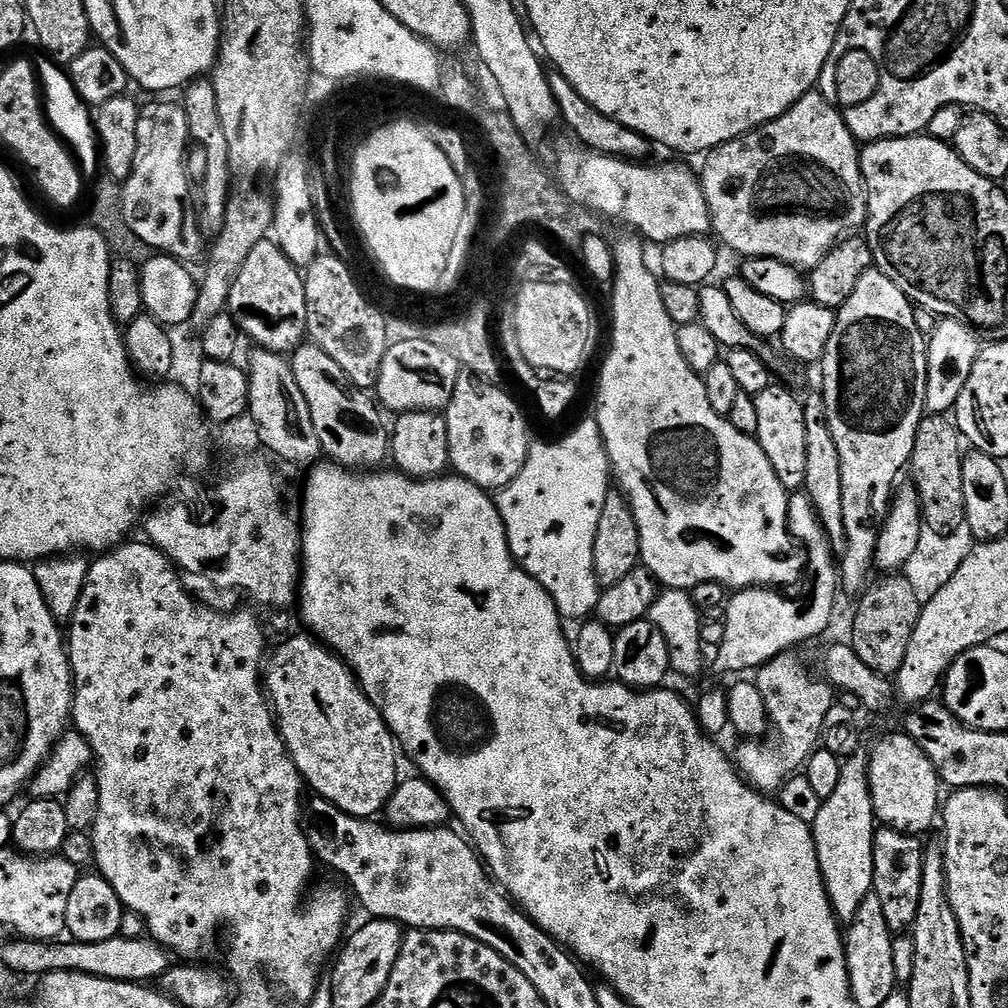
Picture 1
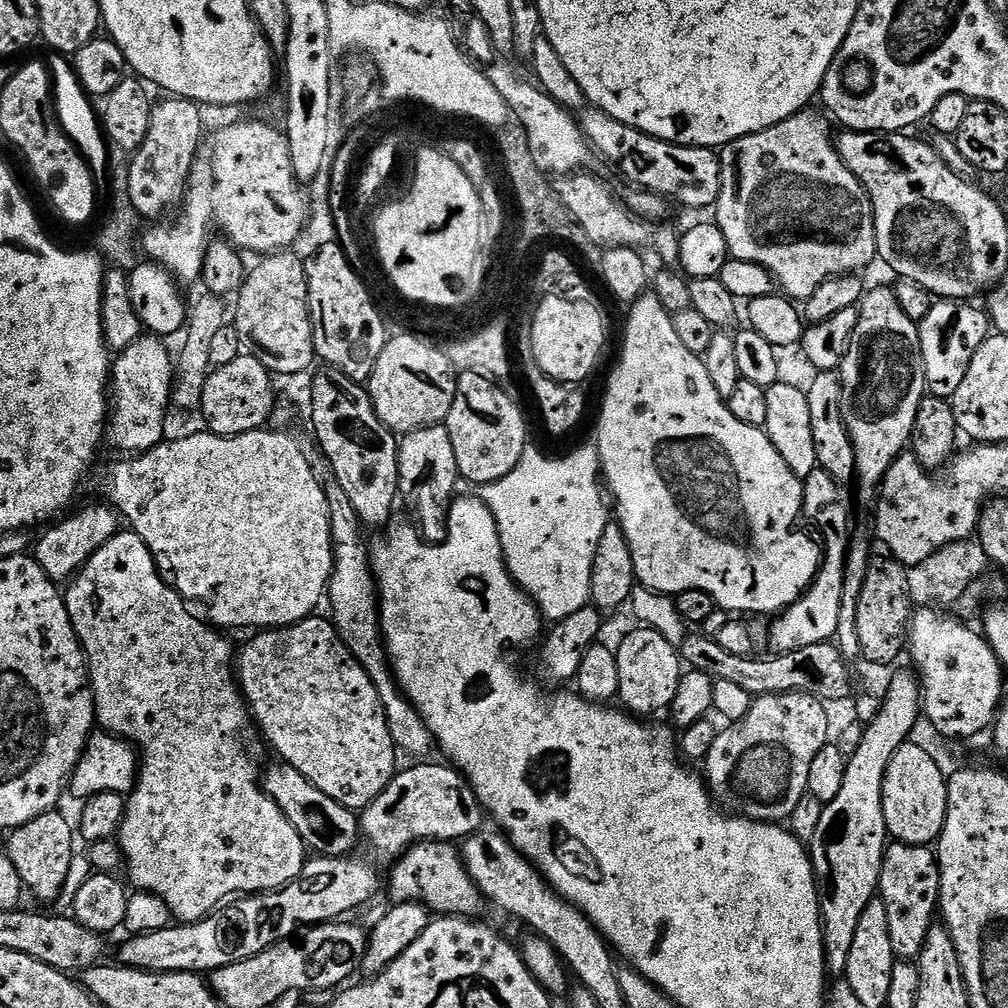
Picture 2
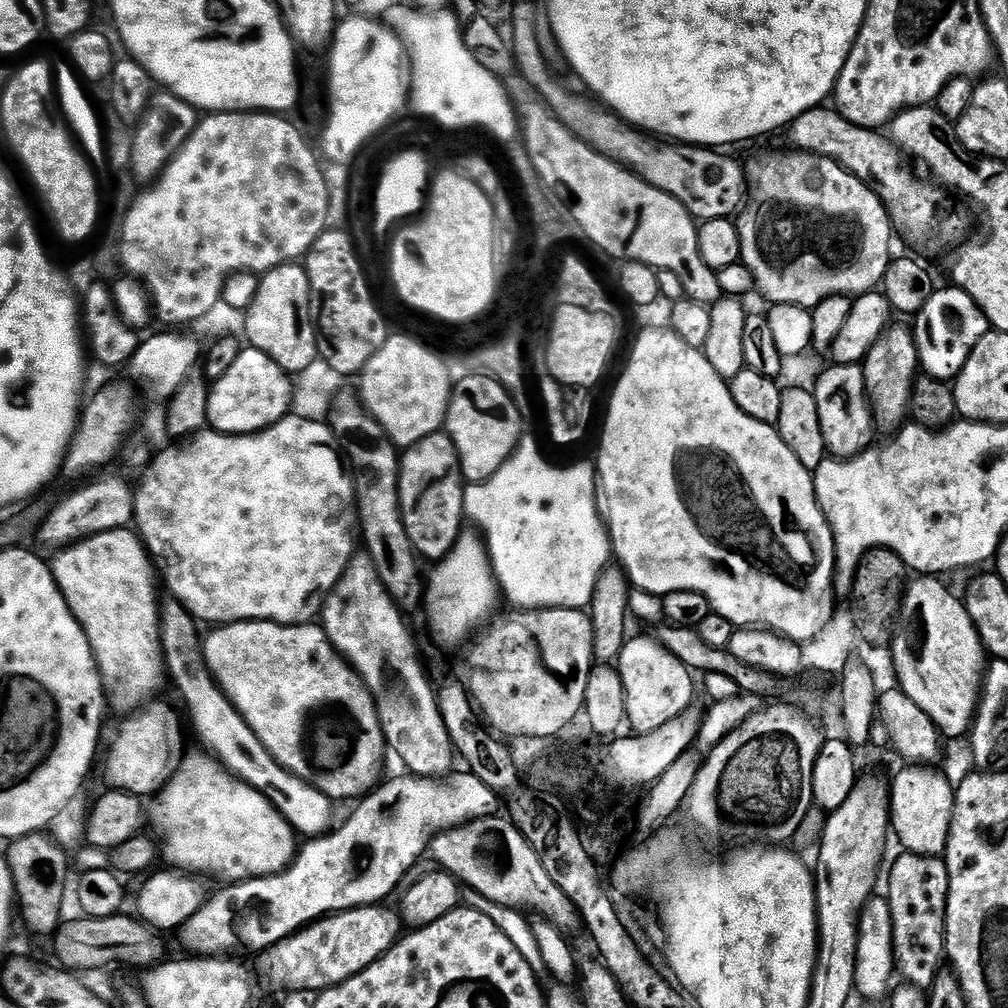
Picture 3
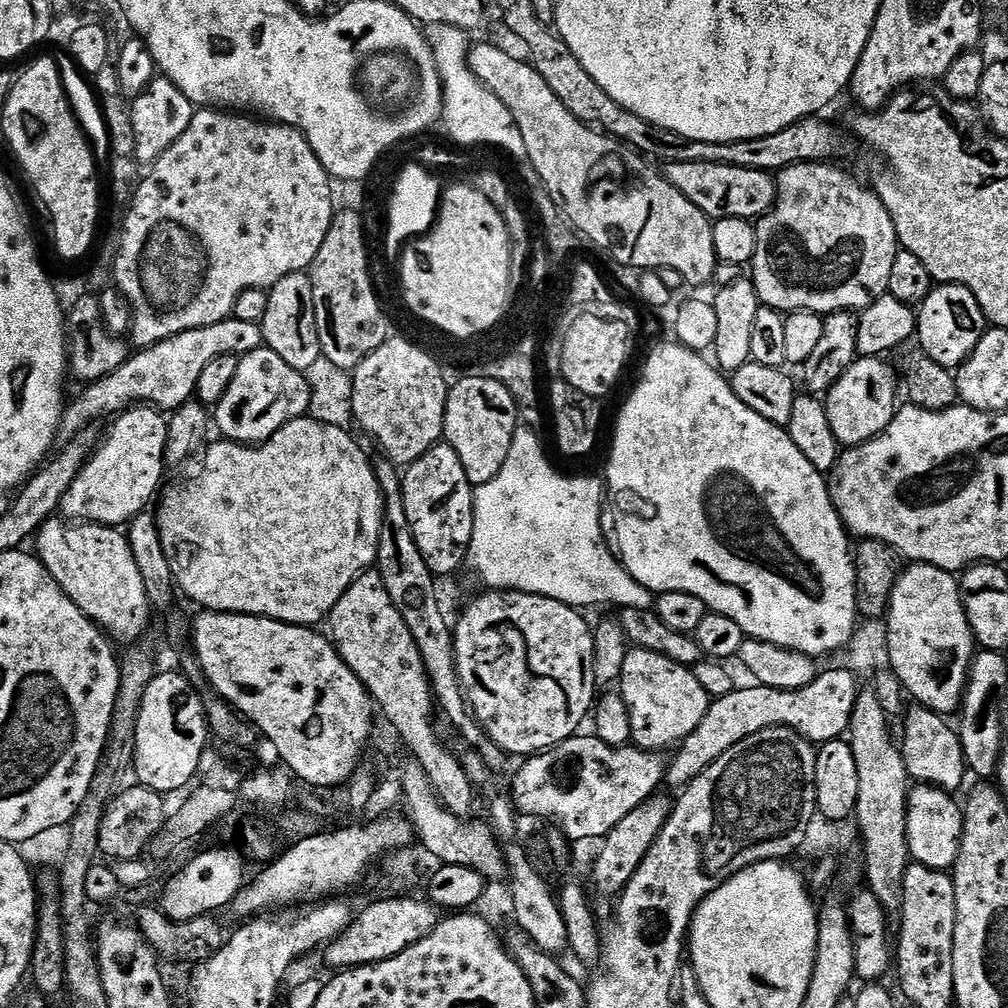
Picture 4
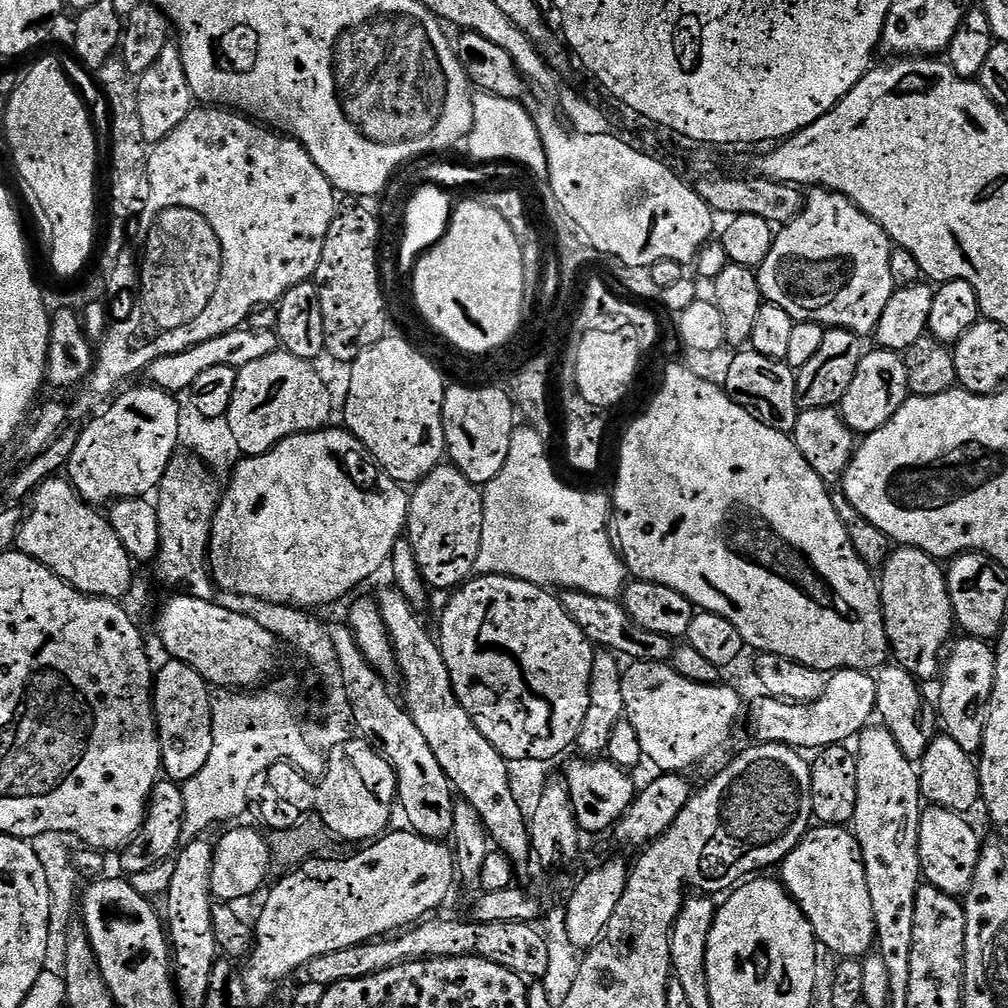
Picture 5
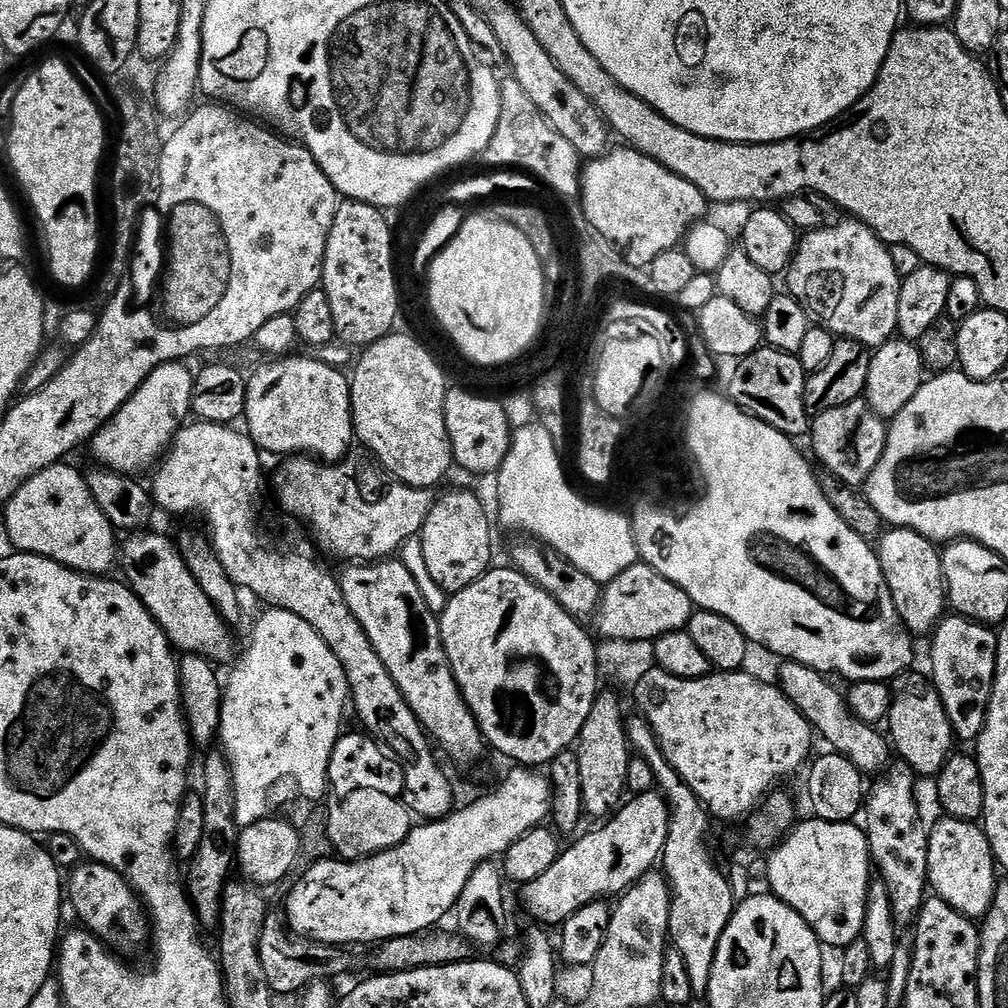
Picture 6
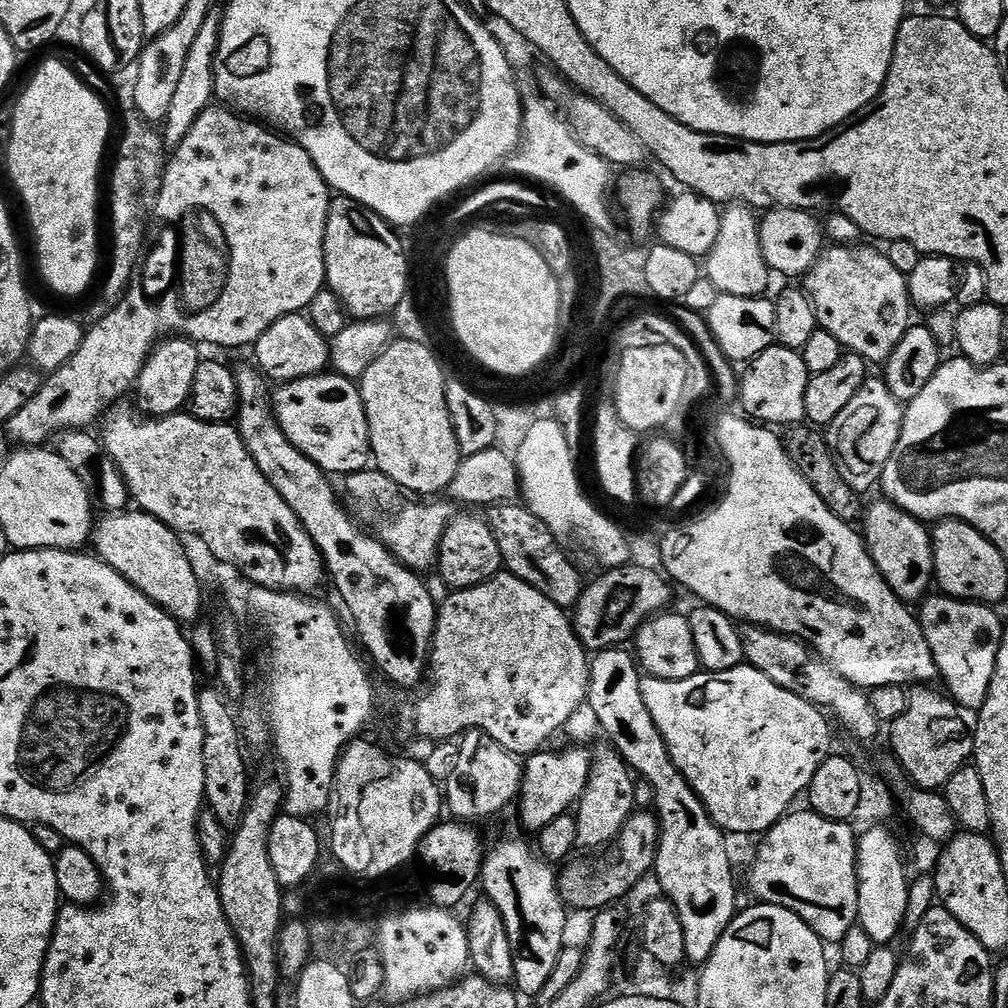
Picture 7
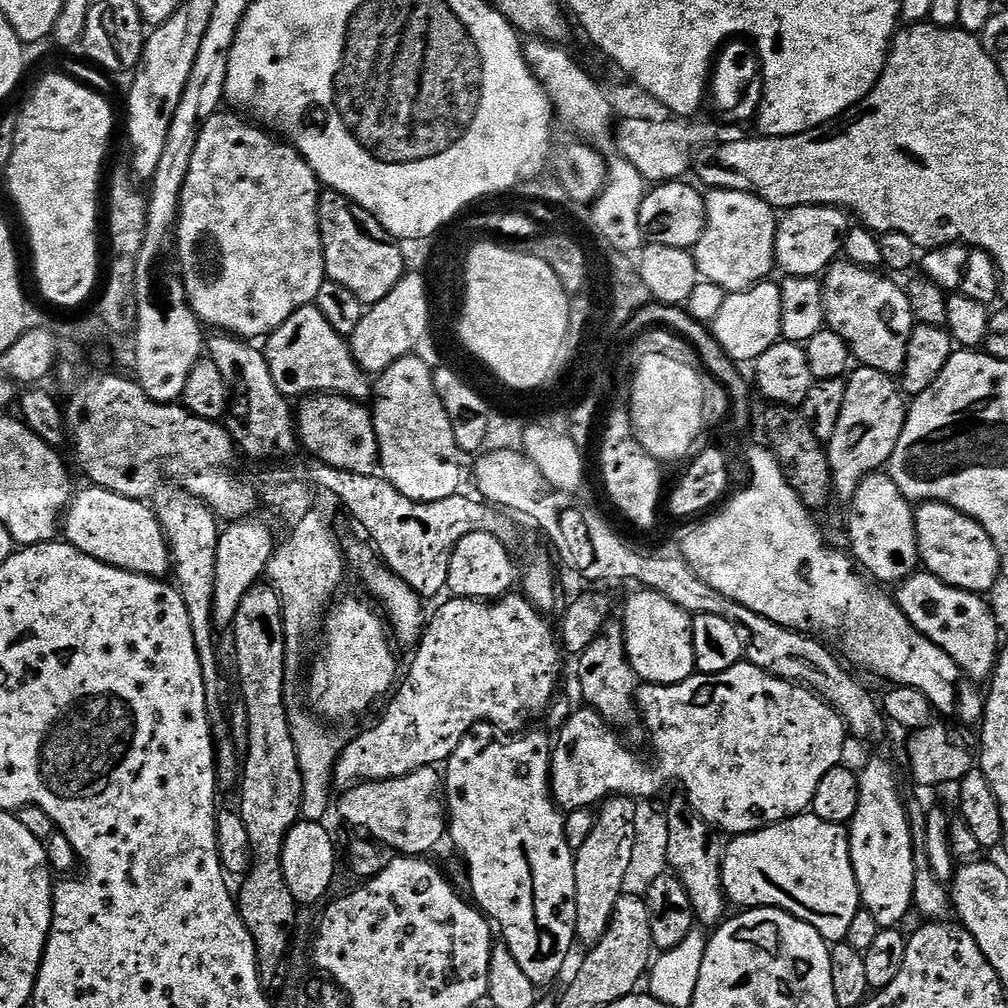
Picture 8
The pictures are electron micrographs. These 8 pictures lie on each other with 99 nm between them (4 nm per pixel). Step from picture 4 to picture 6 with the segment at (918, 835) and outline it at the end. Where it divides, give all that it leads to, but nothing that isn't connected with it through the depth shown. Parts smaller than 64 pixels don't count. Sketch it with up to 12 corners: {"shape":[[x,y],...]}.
{"shape":[[979,823],[927,833],[928,887],[973,922],[998,894]]}

